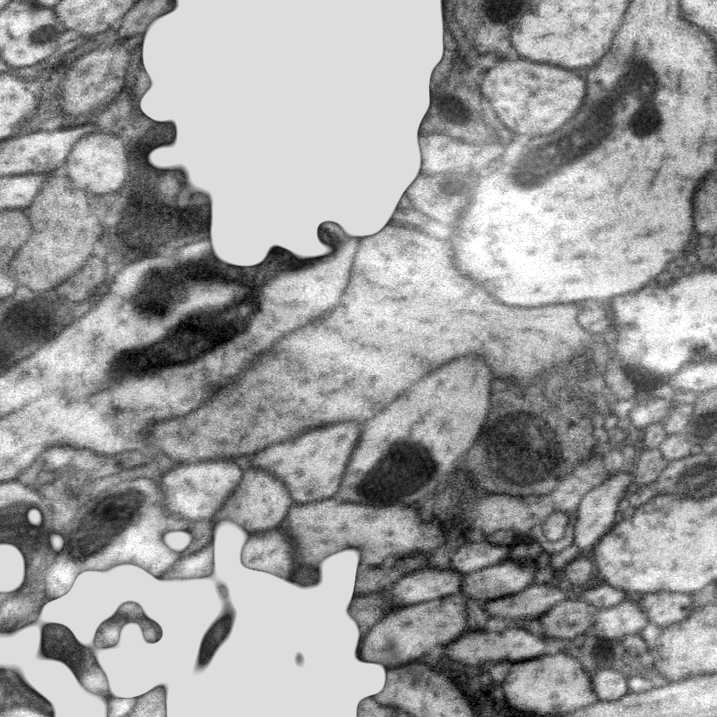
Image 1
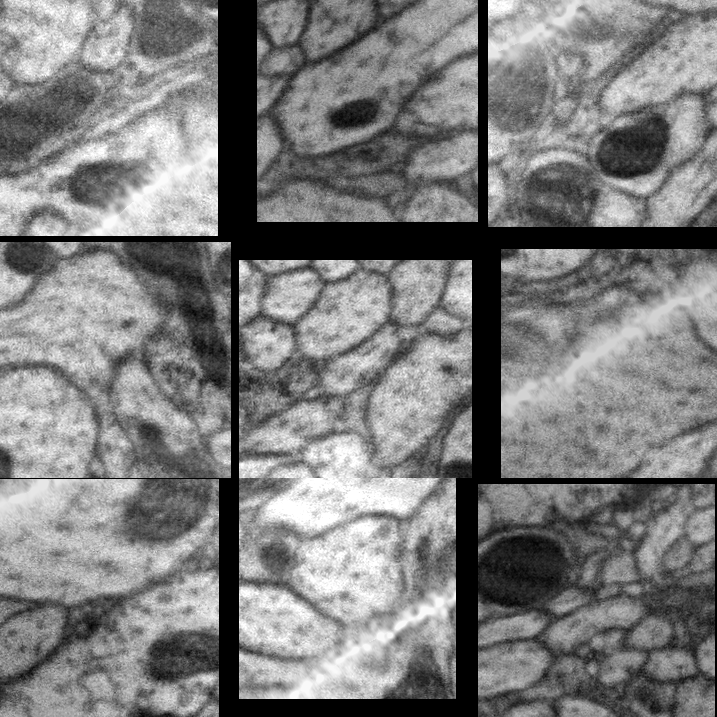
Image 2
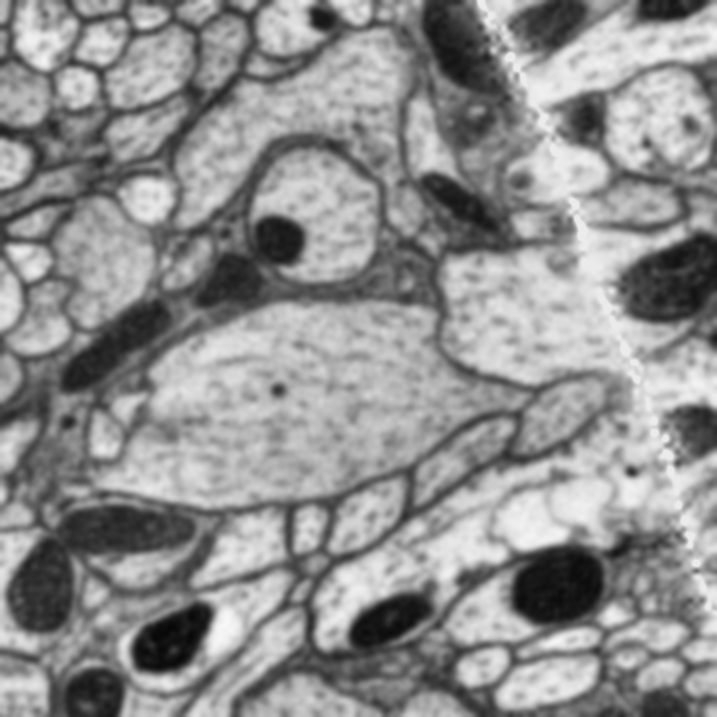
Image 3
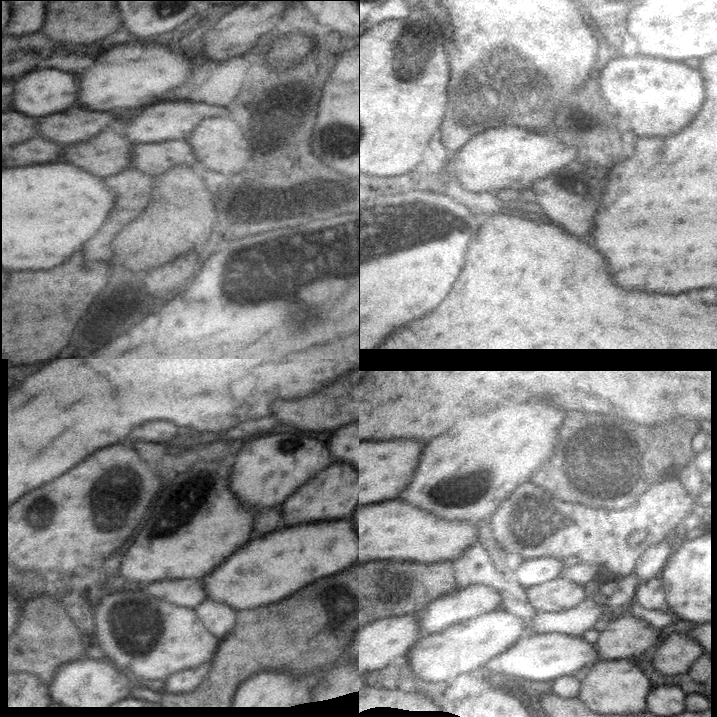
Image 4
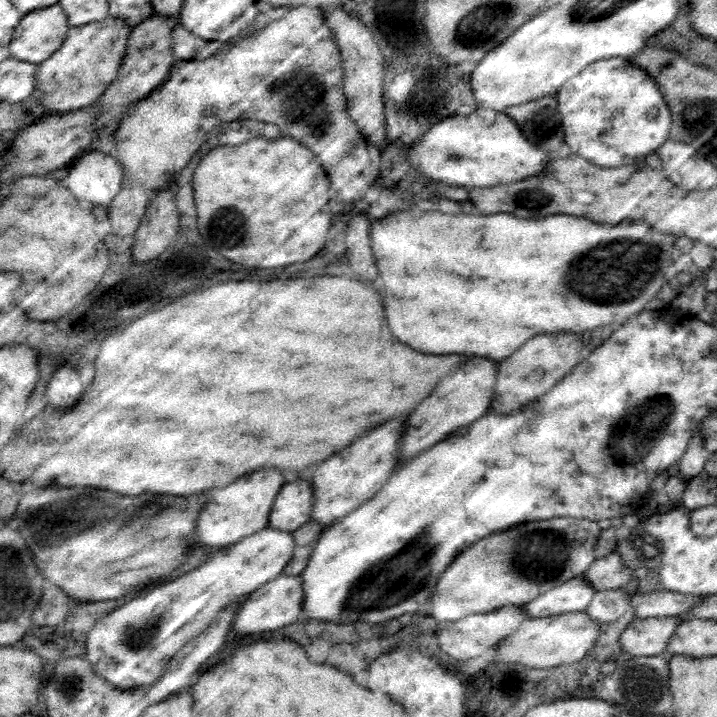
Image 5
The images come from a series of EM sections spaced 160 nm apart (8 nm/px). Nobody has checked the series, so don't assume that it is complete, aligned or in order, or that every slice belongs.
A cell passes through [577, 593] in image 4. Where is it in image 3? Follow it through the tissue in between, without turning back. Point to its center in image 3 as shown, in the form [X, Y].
[662, 634]

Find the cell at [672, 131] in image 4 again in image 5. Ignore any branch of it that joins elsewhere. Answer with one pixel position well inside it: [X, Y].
[481, 150]

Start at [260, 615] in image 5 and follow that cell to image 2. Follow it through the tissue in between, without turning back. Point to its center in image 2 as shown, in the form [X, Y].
[691, 187]

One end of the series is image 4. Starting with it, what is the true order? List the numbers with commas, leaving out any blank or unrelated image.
4, 1, 2, 3, 5

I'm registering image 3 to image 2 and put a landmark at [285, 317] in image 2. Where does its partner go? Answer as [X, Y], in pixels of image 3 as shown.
[109, 61]

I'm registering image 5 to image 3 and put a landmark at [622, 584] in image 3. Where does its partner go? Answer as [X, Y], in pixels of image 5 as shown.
[591, 556]

